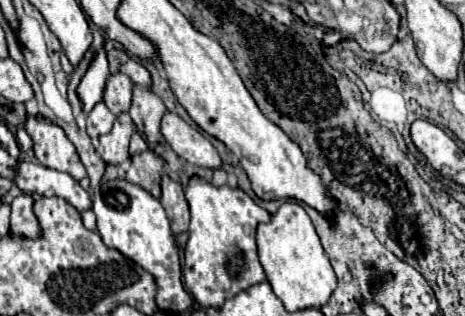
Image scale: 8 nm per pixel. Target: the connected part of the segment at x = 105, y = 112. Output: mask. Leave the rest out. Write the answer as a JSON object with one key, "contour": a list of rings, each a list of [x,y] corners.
{"contour":[[[104,102],[96,104],[92,108],[92,112],[88,114],[88,120],[86,120],[86,130],[88,130],[88,136],[92,140],[96,140],[98,136],[102,134],[108,134],[112,130],[112,124],[114,124],[116,116],[106,108]]]}

